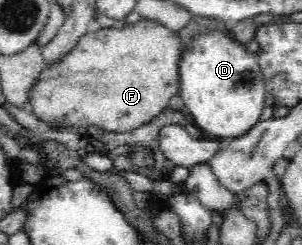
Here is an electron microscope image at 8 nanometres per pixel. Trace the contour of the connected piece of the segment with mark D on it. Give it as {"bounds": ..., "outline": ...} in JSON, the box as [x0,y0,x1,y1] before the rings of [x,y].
{"bounds":[177,27,268,141],"outline":[[[229,27],[225,28],[225,30],[199,30],[197,34],[193,34],[191,38],[189,38],[189,42],[185,43],[185,48],[183,48],[183,52],[181,52],[181,56],[179,57],[177,69],[179,69],[179,91],[177,94],[183,99],[184,106],[187,114],[193,120],[195,125],[197,125],[203,132],[205,132],[208,138],[223,138],[224,141],[230,141],[247,132],[248,128],[251,128],[256,122],[260,121],[260,114],[265,109],[265,98],[268,97],[266,94],[265,84],[264,84],[264,75],[260,70],[260,64],[256,55],[250,54],[245,49],[245,46],[239,42],[239,40],[235,40],[229,32]]]}

